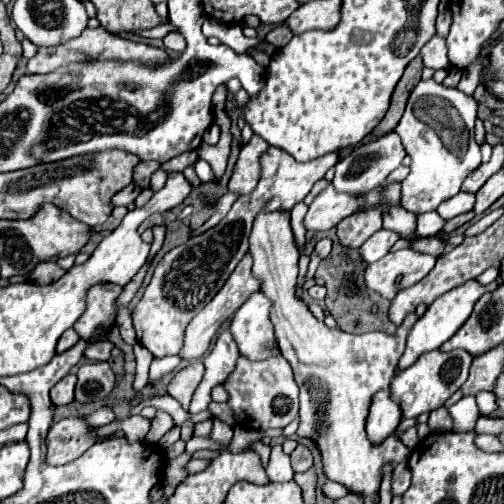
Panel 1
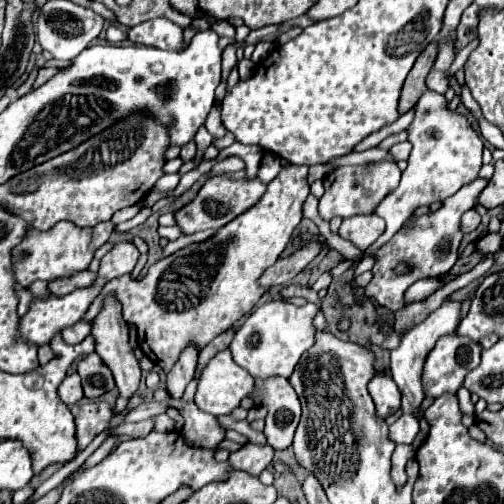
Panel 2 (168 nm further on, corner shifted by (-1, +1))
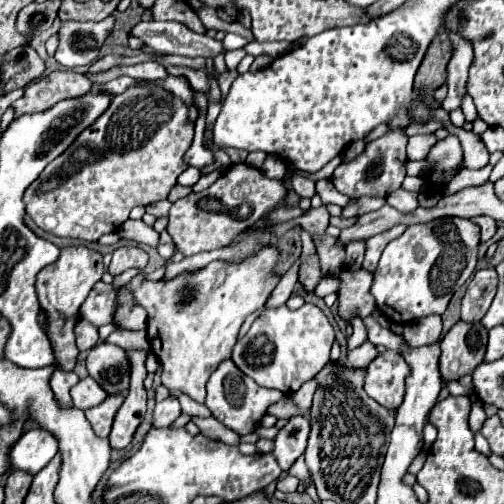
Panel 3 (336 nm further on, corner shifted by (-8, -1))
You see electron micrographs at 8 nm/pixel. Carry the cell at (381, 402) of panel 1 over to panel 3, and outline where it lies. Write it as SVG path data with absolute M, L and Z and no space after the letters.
M386 350L368 364L364 390L384 408L396 410L396 406L400 406L400 402L404 400L406 374L408 364L404 362L404 358L394 350Z

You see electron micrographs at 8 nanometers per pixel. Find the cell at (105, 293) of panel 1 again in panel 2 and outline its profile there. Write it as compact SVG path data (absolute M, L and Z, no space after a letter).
M107 298L107 300L105 300L105 306L103 306L103 310L101 310L101 314L97 316L97 320L95 320L91 326L93 326L93 332L91 332L91 334L93 334L95 340L97 340L97 348L95 348L95 350L97 350L99 356L103 356L105 364L109 366L109 370L111 370L113 376L115 376L115 384L117 384L117 388L119 388L119 400L117 400L117 404L115 404L115 412L121 414L121 412L127 408L131 396L133 396L133 394L137 392L137 388L139 388L141 368L139 368L137 356L135 356L135 348L129 344L127 322L125 322L123 316L121 316L121 306L117 304L117 300Z

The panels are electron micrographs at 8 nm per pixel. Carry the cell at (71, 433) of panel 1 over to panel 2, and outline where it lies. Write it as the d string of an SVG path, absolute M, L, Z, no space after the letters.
M103 400L77 404L77 406L71 408L71 412L75 416L77 442L79 442L81 450L85 450L87 444L109 426L109 420L113 416L111 406L107 402L103 402Z

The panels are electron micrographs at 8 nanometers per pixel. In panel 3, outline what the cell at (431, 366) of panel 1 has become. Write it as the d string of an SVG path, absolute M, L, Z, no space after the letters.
M458 322L442 338L440 374L444 382L458 380L464 374L474 372L484 362L488 332L482 324Z

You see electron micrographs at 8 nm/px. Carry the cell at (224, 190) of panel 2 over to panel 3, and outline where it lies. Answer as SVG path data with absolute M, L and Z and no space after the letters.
M232 164L210 188L188 194L182 200L176 200L170 208L168 234L184 256L194 256L204 250L222 248L232 242L232 238L260 220L266 210L274 208L286 196L284 180L266 178L258 168L248 164Z

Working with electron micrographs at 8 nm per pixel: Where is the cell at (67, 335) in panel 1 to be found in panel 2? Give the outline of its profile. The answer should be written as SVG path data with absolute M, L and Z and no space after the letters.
M79 320L73 326L69 326L69 328L63 330L63 340L67 340L67 344L79 344L89 334L91 334L91 324L85 322L85 320Z

